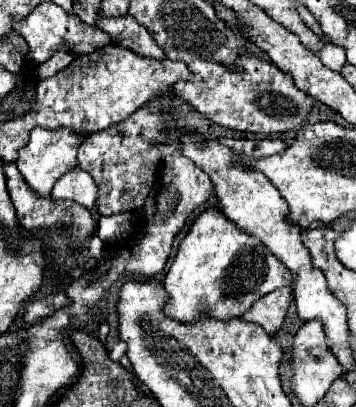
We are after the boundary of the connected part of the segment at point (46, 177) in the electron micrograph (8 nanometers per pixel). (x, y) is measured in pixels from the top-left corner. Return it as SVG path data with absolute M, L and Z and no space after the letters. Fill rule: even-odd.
M33 128L31 140L25 148L19 150L17 168L27 180L27 184L39 194L49 196L53 190L53 184L61 178L61 172L69 172L69 168L77 168L77 144L81 144L85 136L73 136L73 130L69 128L57 128L57 130L43 130Z

